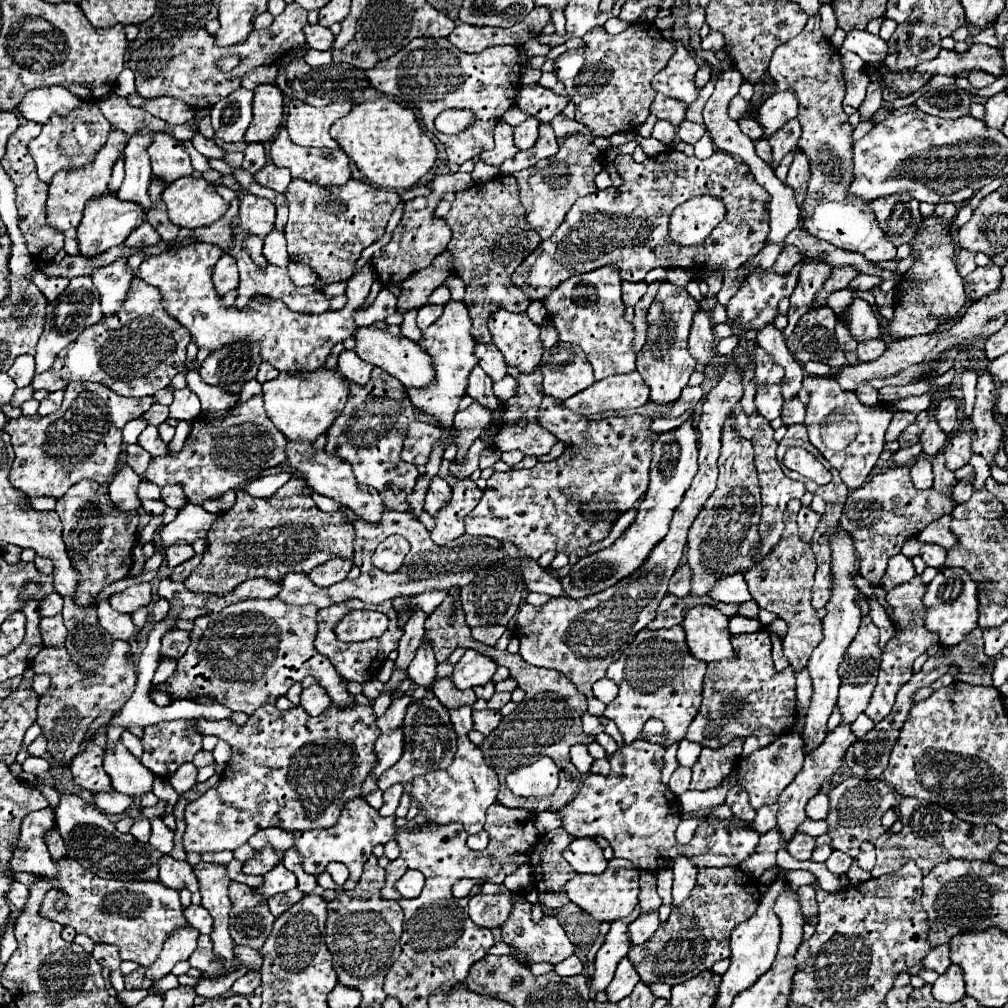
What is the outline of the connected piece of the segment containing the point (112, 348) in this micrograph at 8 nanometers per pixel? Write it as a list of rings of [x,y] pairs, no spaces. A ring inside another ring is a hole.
[[[135,277],[123,309],[115,317],[103,317],[99,323],[83,329],[77,341],[59,353],[51,369],[33,377],[33,387],[57,391],[65,389],[71,381],[97,381],[123,397],[153,395],[179,373],[189,341],[191,335],[187,329],[161,307],[159,289]]]

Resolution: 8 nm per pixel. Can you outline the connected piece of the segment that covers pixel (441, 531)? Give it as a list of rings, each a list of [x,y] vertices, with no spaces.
[[[471,477],[457,479],[453,485],[453,495],[447,505],[443,505],[435,515],[435,529],[431,531],[431,539],[437,545],[445,545],[459,535],[465,533],[463,519],[467,513],[475,509],[483,491],[475,485]]]

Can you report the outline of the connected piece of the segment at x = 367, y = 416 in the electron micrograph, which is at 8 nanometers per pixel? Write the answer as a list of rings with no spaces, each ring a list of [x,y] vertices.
[[[375,367],[367,385],[349,383],[349,399],[345,409],[339,413],[331,429],[327,431],[325,451],[347,461],[353,467],[355,479],[361,485],[375,487],[383,497],[383,503],[391,511],[407,511],[409,495],[417,483],[417,467],[413,463],[405,463],[401,459],[403,441],[407,437],[407,427],[417,419],[419,409],[411,403],[405,387],[387,371]]]

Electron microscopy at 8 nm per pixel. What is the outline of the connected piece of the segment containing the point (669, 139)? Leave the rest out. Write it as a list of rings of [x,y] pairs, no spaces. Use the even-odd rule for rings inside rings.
[[[657,121],[651,135],[653,135],[655,139],[663,141],[665,145],[669,145],[669,143],[673,143],[673,139],[675,139],[675,131],[677,131],[677,129],[671,127],[667,121]]]

